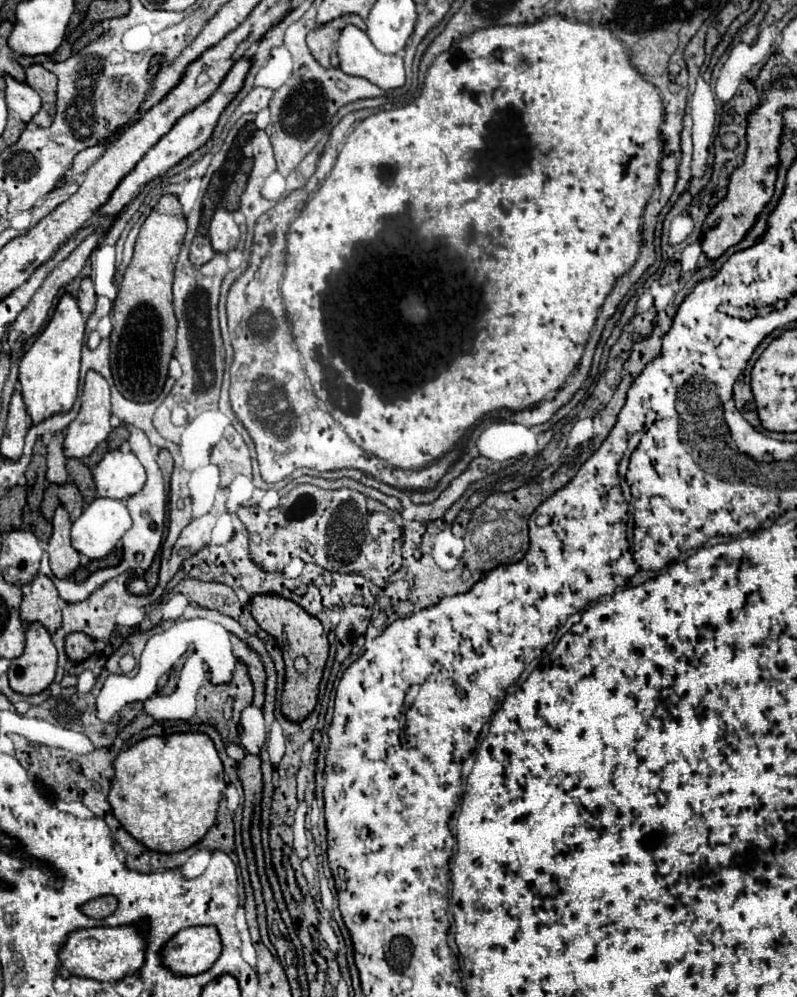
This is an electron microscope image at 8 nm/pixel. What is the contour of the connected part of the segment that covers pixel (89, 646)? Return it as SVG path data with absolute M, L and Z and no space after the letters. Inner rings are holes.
M71 633L65 641L65 653L73 663L81 663L95 653L93 639L89 639L85 633Z

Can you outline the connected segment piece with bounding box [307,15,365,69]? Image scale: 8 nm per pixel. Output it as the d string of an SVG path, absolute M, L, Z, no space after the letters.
M343 15L327 25L319 25L317 29L313 29L307 35L307 47L311 51L311 55L319 61L319 65L333 69L339 65L337 59L337 41L339 41L339 33L343 31L343 27L347 25L355 25L359 29L365 29L365 23L361 17L357 15Z

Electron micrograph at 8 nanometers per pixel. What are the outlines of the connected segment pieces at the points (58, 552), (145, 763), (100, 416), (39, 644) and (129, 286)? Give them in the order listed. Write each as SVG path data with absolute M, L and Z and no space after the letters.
M57 507L51 523L53 523L53 535L47 545L51 571L59 579L67 579L79 567L79 553L71 547L71 539L69 539L71 521L65 507Z
M175 733L167 737L147 737L119 753L113 763L115 779L109 791L109 805L123 829L157 853L177 853L197 845L213 827L217 807L225 789L223 765L213 741L205 733Z
M89 371L85 377L83 385L83 395L81 395L81 411L77 419L69 425L67 435L65 435L65 457L67 459L83 459L93 453L93 449L107 439L111 433L111 399L109 399L109 383L95 371Z
M31 623L25 635L25 651L9 665L9 685L15 693L37 695L55 679L57 649L47 629Z
M163 195L139 231L133 259L111 309L111 371L115 387L129 401L155 401L167 381L167 367L175 351L177 335L171 283L185 231L185 215L177 197Z

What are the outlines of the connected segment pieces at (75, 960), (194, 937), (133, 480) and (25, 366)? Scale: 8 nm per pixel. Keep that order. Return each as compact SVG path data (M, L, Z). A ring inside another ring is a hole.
M91 927L77 929L69 933L67 941L59 949L61 967L77 977L87 977L95 981L119 981L133 975L143 965L145 941L133 927Z
M187 927L173 935L161 949L161 963L177 977L193 977L211 969L221 953L215 927Z
M115 449L93 469L93 479L99 497L125 501L143 489L145 469L131 451Z
M65 293L43 333L37 337L33 347L19 361L19 383L27 413L33 423L41 423L57 413L71 411L77 389L79 389L79 367L81 367L81 347L85 339L86 321L77 307L77 301Z

